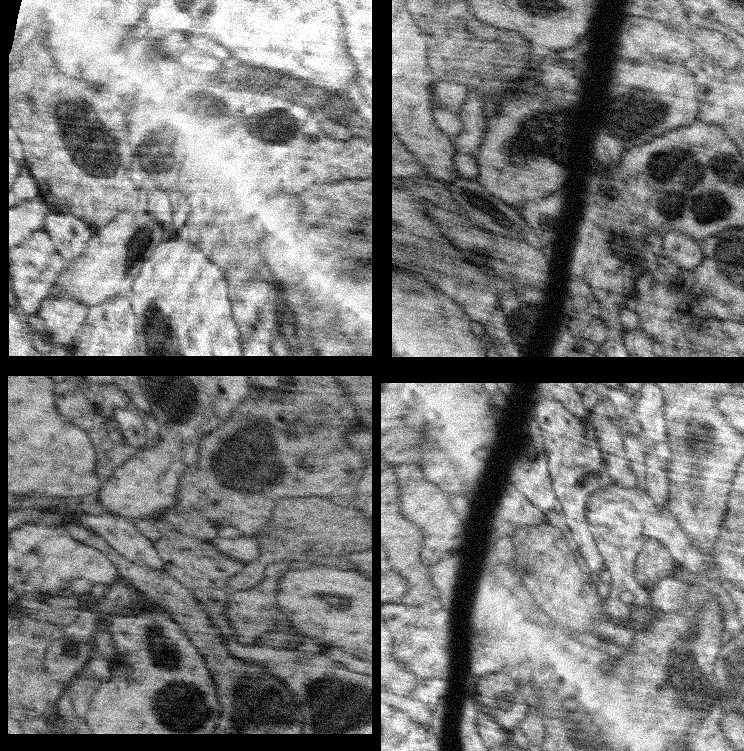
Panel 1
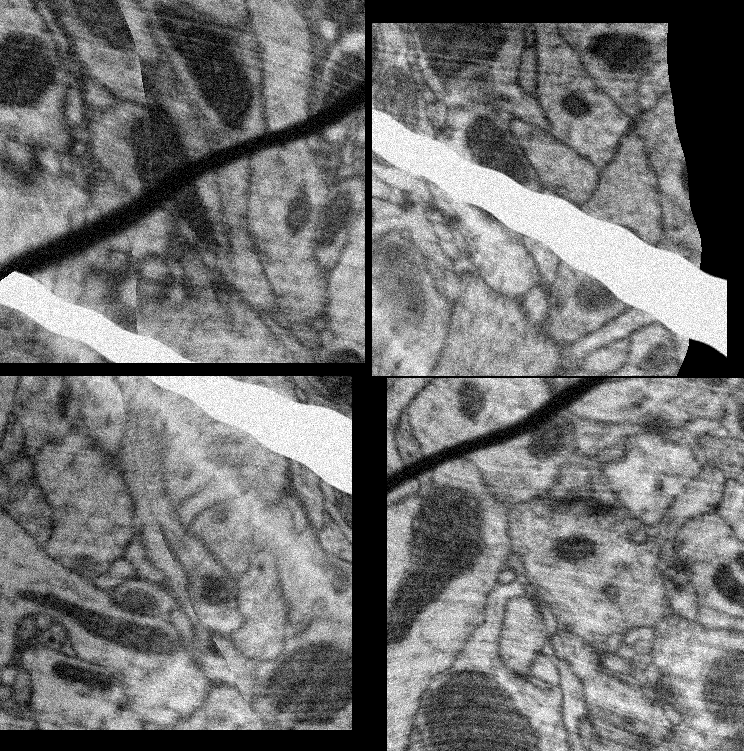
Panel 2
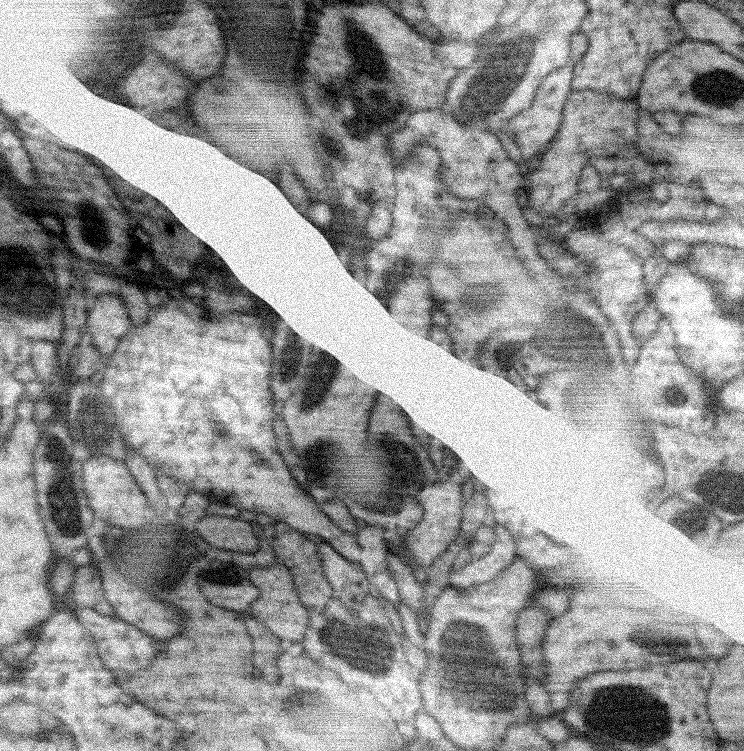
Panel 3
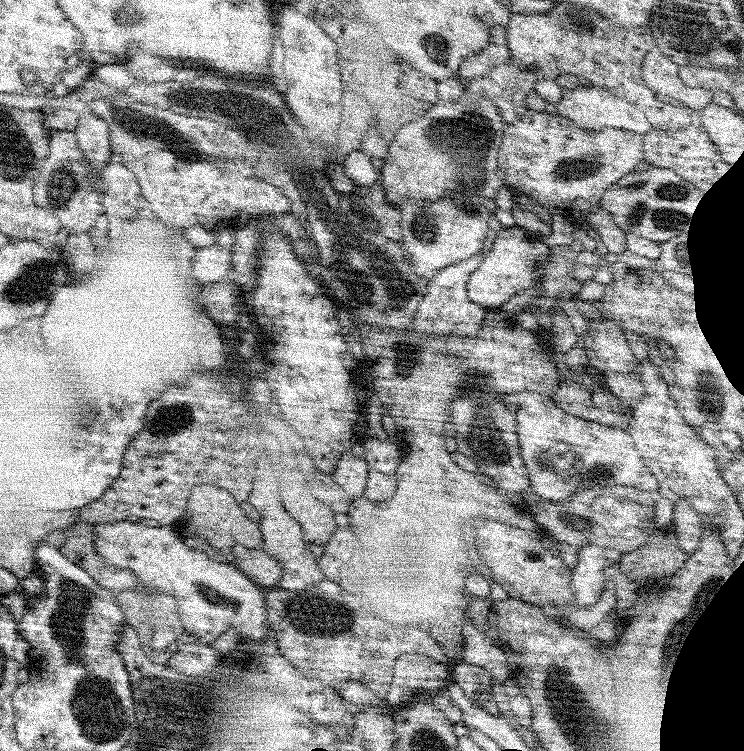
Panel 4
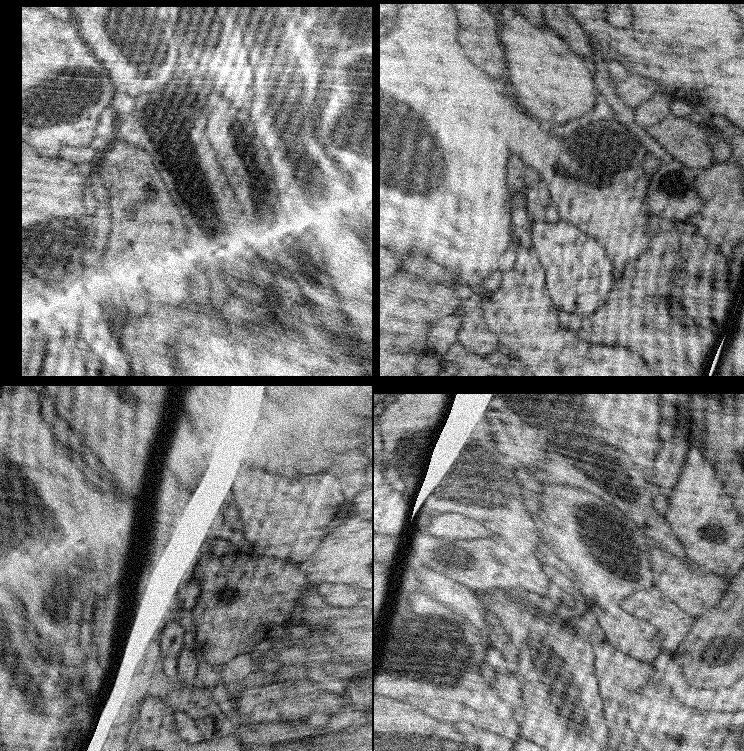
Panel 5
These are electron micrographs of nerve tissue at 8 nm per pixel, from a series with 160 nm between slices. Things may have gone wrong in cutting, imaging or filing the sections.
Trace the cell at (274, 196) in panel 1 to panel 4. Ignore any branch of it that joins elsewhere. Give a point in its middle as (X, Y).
(210, 265)

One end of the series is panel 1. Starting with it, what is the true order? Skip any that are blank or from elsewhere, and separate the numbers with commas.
1, 4, 2, 5, 3

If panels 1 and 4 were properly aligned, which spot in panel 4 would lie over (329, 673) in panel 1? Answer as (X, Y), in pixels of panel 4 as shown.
(241, 689)

